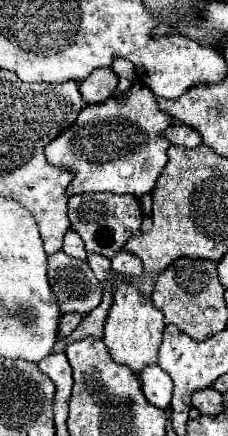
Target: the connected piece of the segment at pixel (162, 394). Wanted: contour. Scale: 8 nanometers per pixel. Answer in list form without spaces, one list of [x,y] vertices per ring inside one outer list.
[[[144,366],[140,372],[140,388],[150,404],[166,410],[172,398],[172,378],[158,366]]]

